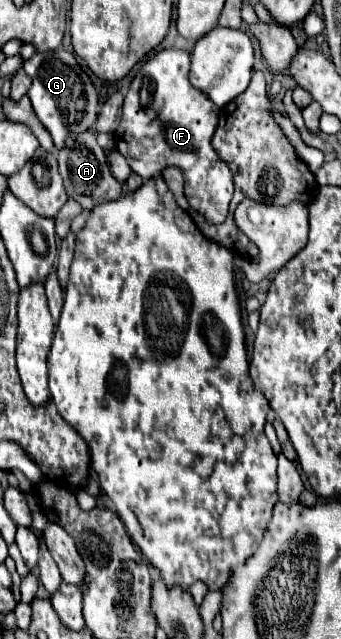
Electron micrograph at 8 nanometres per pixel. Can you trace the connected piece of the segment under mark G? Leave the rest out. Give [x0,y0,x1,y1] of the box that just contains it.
[23,48,101,150]

